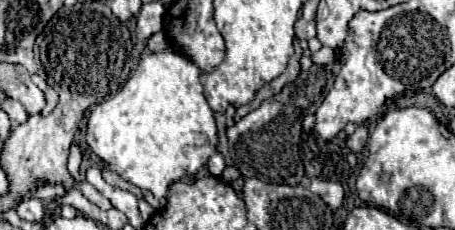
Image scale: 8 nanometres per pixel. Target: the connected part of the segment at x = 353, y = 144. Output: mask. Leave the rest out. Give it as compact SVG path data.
M359 125L359 127L355 129L355 133L347 137L345 145L347 145L347 149L349 149L349 151L353 151L353 153L359 153L359 151L363 151L367 137L369 137L369 133L367 133L365 125Z

